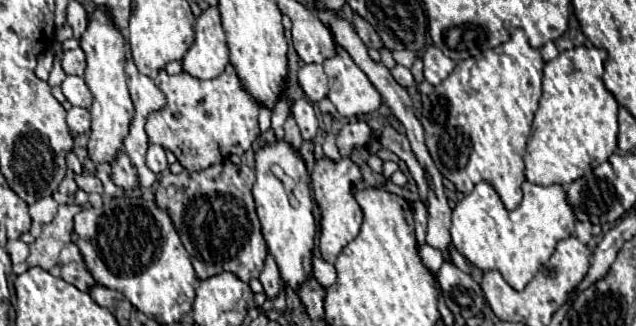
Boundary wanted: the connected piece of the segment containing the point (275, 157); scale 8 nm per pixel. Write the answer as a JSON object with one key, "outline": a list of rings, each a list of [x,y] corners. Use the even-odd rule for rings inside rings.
{"outline":[[[272,142],[260,148],[256,154],[256,184],[252,188],[256,200],[256,212],[262,224],[262,236],[266,240],[268,252],[274,256],[280,276],[286,286],[298,290],[306,280],[312,278],[312,248],[314,248],[314,234],[316,222],[312,216],[312,198],[308,190],[308,172],[300,154],[282,142]],[[272,166],[280,166],[288,178],[296,182],[290,198],[284,190],[284,184],[274,176]]]}

